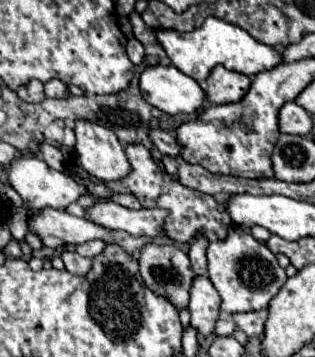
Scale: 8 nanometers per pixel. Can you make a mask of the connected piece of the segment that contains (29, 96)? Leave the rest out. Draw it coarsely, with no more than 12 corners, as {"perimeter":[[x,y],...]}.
{"perimeter":[[30,80],[18,90],[24,102],[42,102],[44,84]]}

